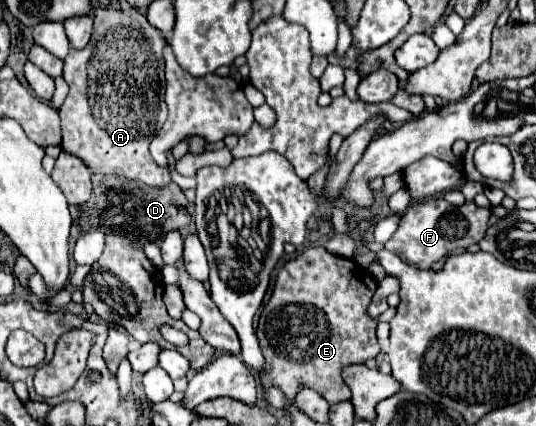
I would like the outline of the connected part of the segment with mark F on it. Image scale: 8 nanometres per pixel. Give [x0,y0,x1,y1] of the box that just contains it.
[384,199,490,269]

